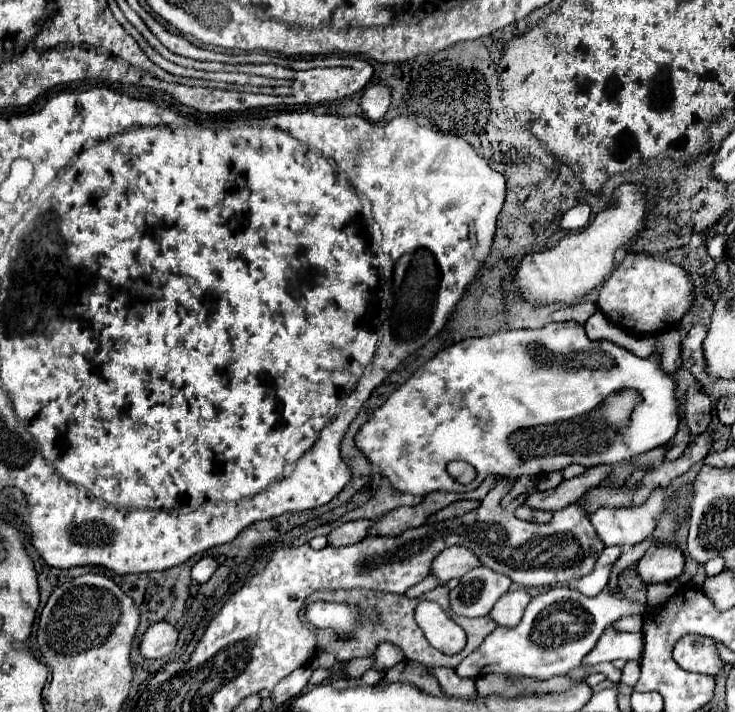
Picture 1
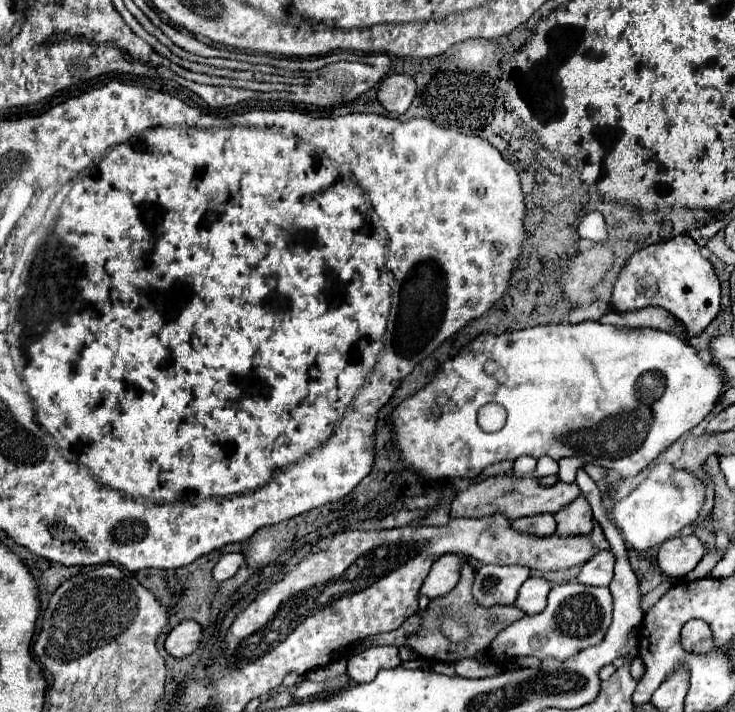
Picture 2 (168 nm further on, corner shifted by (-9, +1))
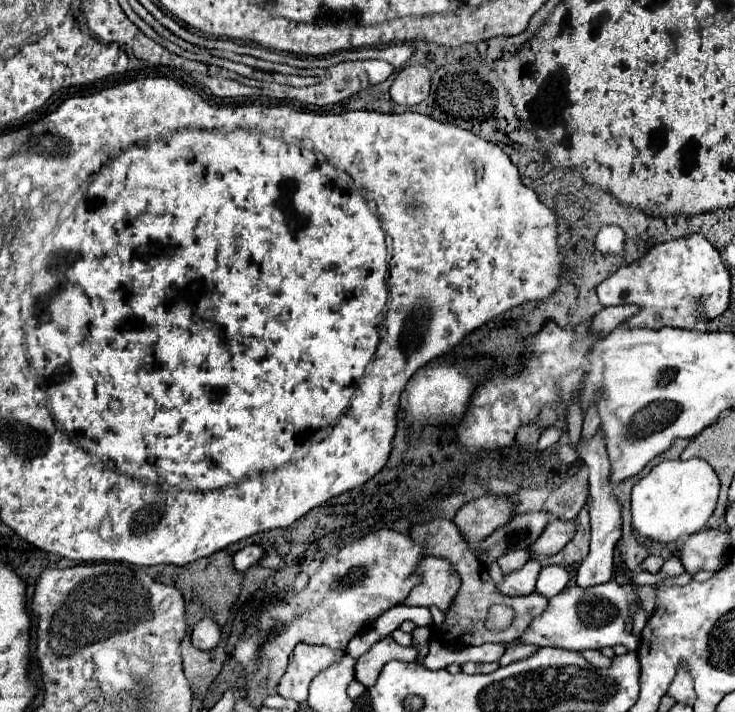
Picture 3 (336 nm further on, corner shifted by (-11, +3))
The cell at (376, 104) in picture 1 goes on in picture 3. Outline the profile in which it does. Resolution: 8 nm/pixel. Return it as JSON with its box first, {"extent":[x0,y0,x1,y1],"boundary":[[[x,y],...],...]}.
{"extent":[389,65,431,107],"boundary":[[[409,65],[397,73],[389,93],[397,105],[413,107],[429,95],[429,85],[431,73],[423,65]]]}

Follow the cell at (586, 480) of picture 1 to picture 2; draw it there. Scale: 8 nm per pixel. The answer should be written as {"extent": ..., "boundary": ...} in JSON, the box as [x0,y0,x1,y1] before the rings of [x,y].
{"extent":[451,475,579,521],"boundary":[[[499,475],[487,477],[481,483],[471,485],[469,489],[461,491],[451,503],[451,517],[485,517],[485,515],[505,515],[509,521],[517,517],[529,517],[537,513],[557,513],[565,505],[569,505],[575,497],[579,497],[579,487],[575,483],[557,481],[551,487],[545,487],[535,477],[513,477],[513,475]]]}

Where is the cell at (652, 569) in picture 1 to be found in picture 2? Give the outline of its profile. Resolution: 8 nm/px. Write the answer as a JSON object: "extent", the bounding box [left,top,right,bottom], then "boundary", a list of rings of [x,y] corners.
{"extent":[657,535,705,577],"boundary":[[[695,535],[673,537],[665,541],[659,549],[657,563],[665,575],[685,577],[697,567],[705,555],[705,545]]]}

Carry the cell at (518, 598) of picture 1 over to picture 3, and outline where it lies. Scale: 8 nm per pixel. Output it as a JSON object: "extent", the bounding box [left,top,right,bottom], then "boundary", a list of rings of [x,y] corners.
{"extent":[535,565,569,599],"boundary":[[[551,565],[551,567],[543,567],[539,577],[537,577],[537,585],[535,585],[535,593],[551,599],[555,597],[561,589],[567,587],[569,583],[569,571],[565,567],[557,567],[557,565]]]}

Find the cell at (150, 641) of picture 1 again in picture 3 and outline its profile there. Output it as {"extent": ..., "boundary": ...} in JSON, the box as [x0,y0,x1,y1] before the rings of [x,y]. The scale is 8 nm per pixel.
{"extent":[191,619,221,651],"boundary":[[[201,619],[191,631],[191,645],[201,651],[213,649],[219,643],[219,639],[221,639],[221,629],[211,619]]]}

